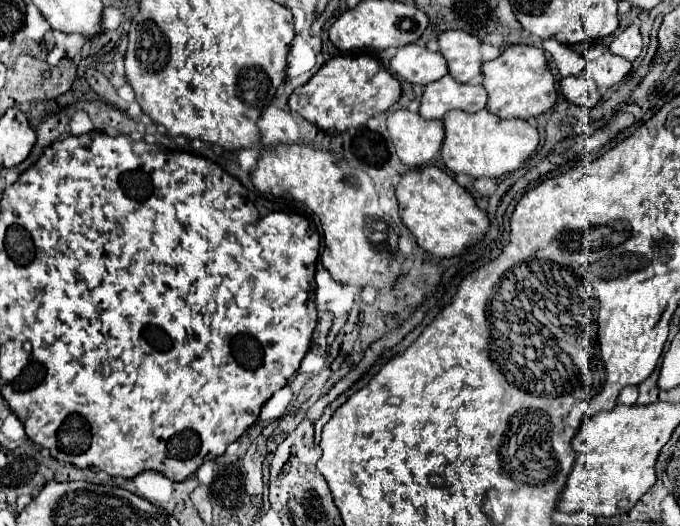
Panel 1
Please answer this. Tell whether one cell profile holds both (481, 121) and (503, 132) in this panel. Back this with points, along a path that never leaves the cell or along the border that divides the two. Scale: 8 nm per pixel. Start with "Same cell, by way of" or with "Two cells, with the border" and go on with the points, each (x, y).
Same cell, by way of (488, 135)

